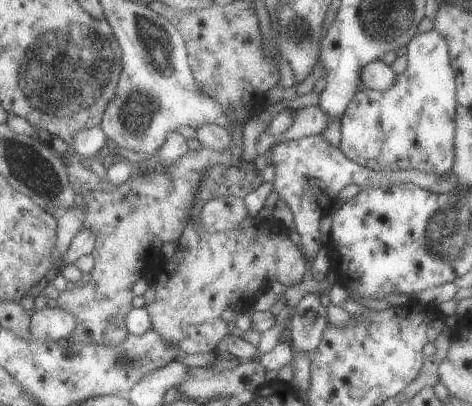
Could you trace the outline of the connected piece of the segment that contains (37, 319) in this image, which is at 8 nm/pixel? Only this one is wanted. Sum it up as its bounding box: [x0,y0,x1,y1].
[29,302,76,341]

